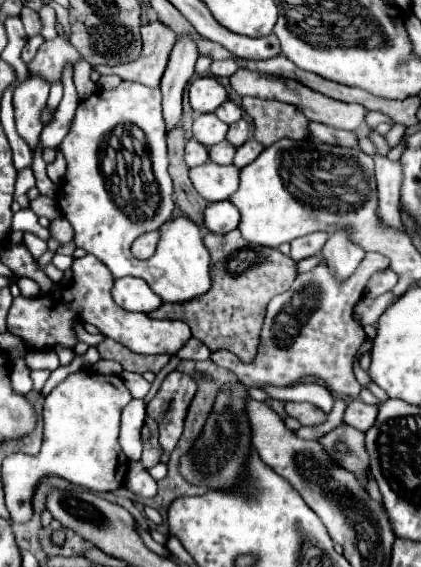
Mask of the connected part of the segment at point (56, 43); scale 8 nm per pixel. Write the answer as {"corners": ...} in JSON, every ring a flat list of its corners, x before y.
{"corners":[[55,37,39,47,35,59,27,63,27,71,29,75,49,75,49,83,55,83,61,81,65,65,75,65,79,59,79,51,69,41]]}

